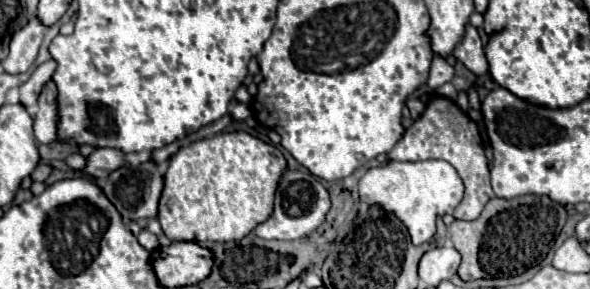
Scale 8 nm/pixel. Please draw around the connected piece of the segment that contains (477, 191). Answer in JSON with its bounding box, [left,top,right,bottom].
[389,97,495,221]

